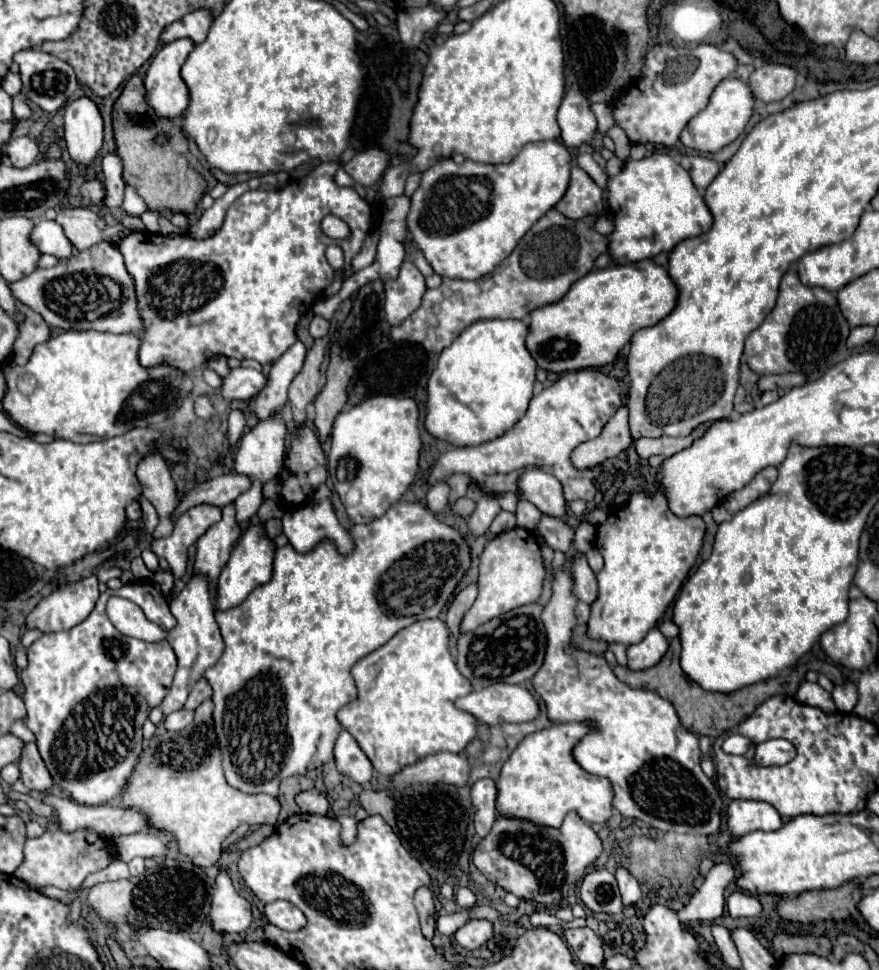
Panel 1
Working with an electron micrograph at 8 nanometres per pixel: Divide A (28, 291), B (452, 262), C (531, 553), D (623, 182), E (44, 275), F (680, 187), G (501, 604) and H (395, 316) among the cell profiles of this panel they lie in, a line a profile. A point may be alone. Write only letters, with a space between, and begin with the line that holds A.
A E
B
C G
D F
H

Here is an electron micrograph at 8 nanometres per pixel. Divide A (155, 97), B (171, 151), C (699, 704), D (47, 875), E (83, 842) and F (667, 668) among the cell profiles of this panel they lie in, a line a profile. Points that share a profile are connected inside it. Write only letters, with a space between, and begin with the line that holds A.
A
B
C F
D E

